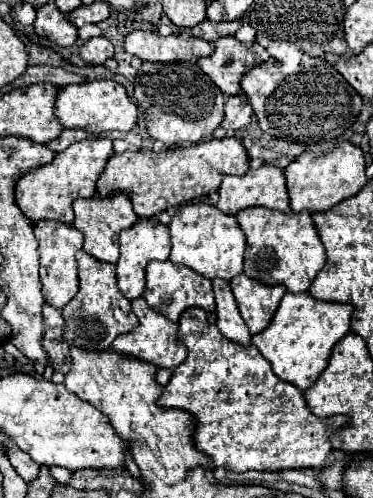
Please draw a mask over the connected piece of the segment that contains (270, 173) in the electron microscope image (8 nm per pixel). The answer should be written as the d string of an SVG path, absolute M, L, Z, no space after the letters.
M262 165L258 169L250 169L246 175L226 175L222 179L218 195L220 199L216 207L228 215L236 215L238 211L248 209L248 207L268 207L276 211L290 211L284 171L274 165Z

